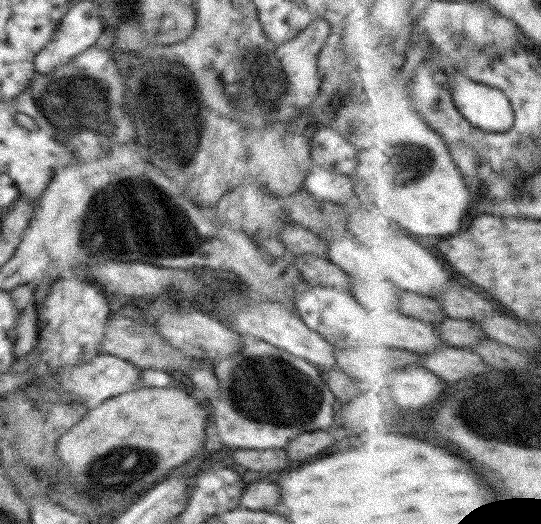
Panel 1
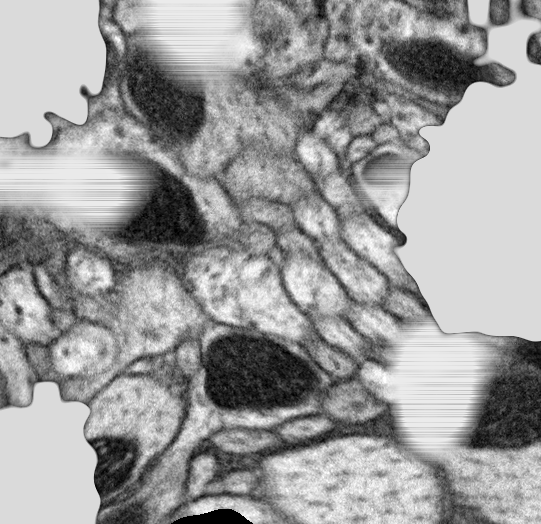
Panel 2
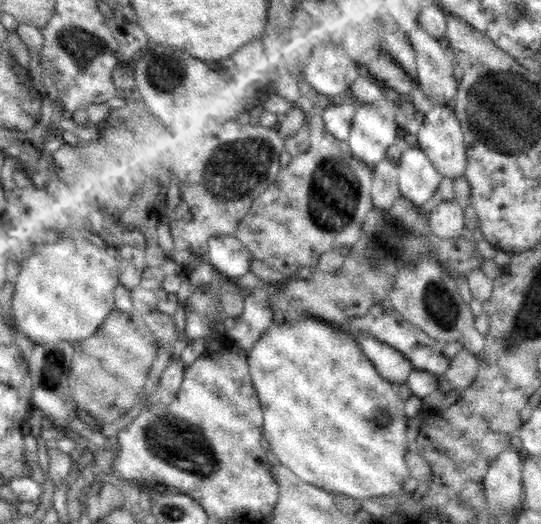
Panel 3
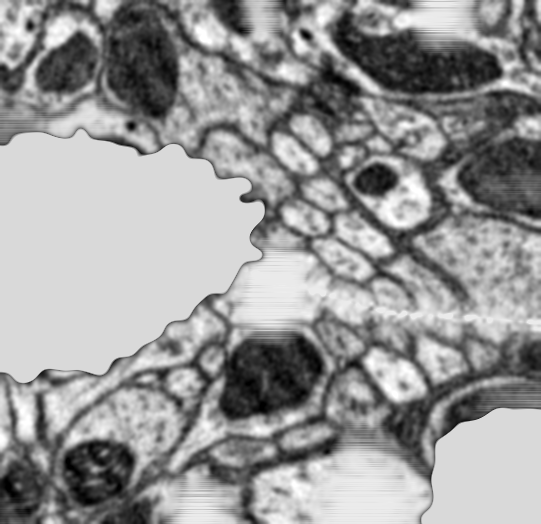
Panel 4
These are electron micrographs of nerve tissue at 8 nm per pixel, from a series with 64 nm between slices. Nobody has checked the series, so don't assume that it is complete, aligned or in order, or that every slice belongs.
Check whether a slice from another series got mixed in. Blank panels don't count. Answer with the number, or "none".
3

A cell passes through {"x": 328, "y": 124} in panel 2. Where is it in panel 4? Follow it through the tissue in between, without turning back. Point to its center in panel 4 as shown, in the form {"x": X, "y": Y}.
{"x": 306, "y": 128}

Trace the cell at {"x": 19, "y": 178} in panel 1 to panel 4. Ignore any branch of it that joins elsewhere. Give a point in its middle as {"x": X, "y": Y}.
{"x": 67, "y": 62}

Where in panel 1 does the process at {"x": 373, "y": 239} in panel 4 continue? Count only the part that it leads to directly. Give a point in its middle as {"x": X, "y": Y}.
{"x": 418, "y": 274}

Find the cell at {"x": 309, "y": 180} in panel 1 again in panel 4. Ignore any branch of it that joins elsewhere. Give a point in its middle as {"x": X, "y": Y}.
{"x": 284, "y": 146}

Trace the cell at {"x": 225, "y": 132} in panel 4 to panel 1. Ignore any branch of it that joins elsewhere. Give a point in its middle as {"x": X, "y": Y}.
{"x": 243, "y": 210}

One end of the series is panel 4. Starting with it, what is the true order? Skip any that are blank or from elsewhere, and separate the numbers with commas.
4, 2, 1

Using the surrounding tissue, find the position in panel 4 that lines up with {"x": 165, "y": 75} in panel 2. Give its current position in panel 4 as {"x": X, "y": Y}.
{"x": 142, "y": 60}

